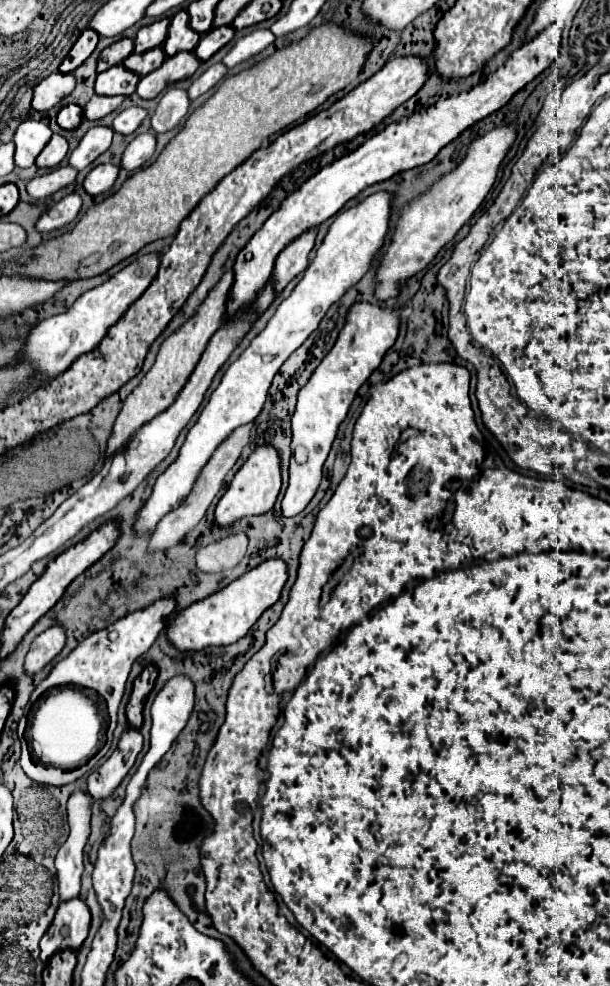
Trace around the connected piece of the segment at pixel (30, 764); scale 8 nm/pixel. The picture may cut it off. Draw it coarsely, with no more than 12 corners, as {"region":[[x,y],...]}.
{"region":[[27,747],[21,753],[23,771],[37,783],[65,785],[89,771],[83,765],[73,771],[37,765]]}

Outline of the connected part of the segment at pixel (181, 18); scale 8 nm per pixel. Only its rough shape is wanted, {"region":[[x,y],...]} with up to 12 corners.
{"region":[[177,11],[169,23],[163,51],[173,57],[193,51],[201,37],[189,15]]}

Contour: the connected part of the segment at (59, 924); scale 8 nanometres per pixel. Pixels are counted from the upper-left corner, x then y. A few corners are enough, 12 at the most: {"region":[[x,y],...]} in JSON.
{"region":[[63,901],[41,939],[41,959],[79,949],[91,911]]}

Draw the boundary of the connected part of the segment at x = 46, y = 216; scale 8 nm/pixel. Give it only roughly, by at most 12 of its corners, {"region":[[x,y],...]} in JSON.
{"region":[[65,195],[47,207],[35,227],[41,233],[61,229],[77,217],[81,197]]}

